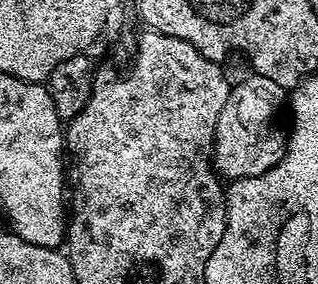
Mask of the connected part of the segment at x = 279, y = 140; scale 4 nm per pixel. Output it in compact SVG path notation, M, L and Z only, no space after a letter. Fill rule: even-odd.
M249 75L231 87L228 102L218 116L219 127L230 126L230 134L215 143L212 159L215 171L226 180L263 176L282 161L289 147L287 89L264 75Z

